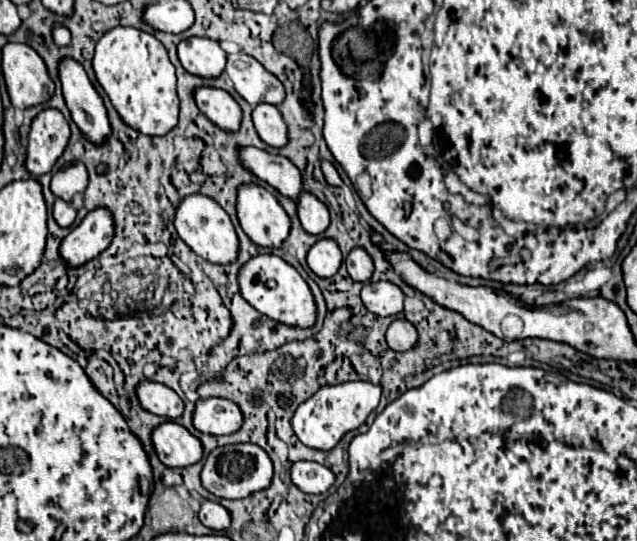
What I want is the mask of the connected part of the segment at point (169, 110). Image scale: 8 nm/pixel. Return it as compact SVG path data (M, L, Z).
M135 27L109 29L95 45L93 69L99 85L129 127L145 135L165 135L177 125L179 99L175 93L175 67L167 57L167 49L151 33Z

